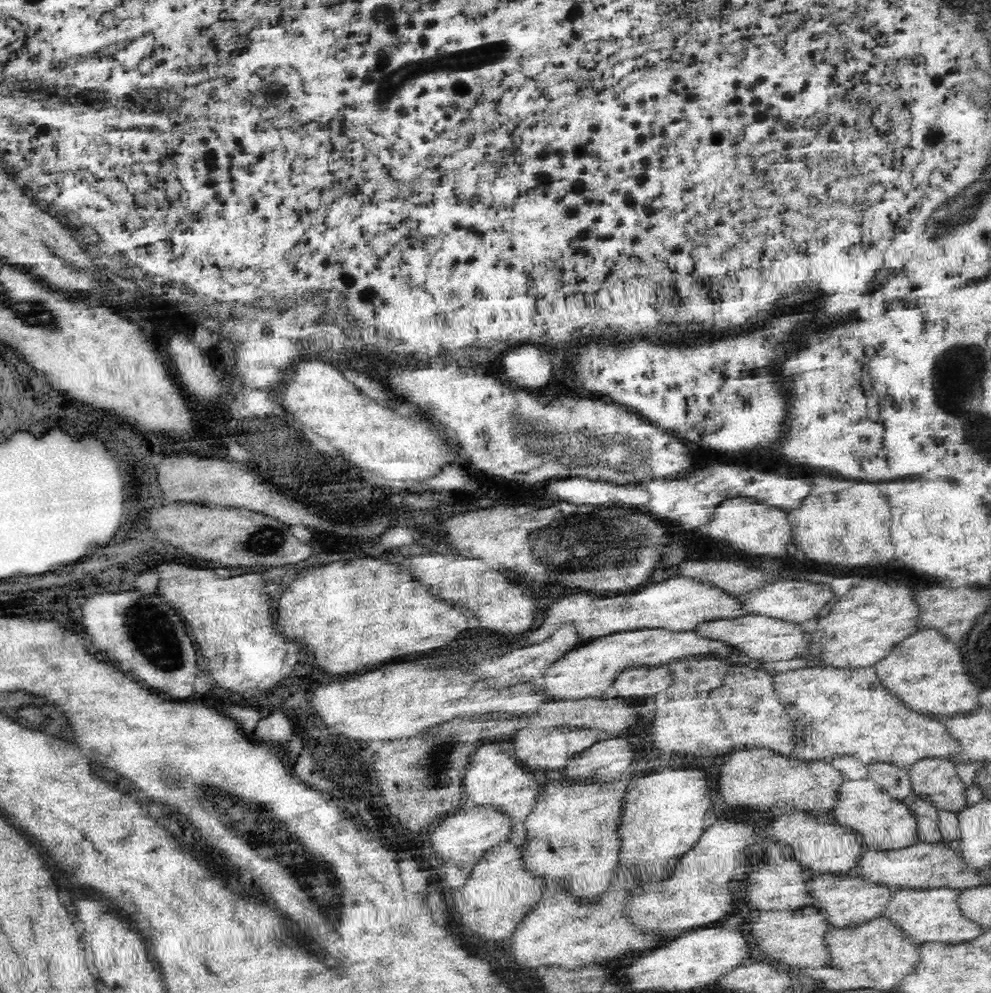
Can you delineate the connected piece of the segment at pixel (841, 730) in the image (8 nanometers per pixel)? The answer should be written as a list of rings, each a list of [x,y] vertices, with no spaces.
[[[874,666],[870,668],[800,668],[772,676],[772,690],[780,706],[786,710],[788,720],[798,726],[798,740],[790,754],[792,760],[814,764],[824,762],[830,764],[834,758],[852,756],[864,766],[870,764],[892,764],[896,768],[908,770],[918,760],[944,758],[948,760],[956,750],[956,740],[952,740],[940,722],[940,718],[918,716],[918,712],[910,712],[904,704],[900,704],[892,694],[884,690],[880,680],[876,678]]]

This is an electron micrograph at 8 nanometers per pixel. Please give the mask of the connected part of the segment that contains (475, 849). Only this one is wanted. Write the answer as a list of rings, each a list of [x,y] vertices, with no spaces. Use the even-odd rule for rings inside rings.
[[[472,808],[468,812],[464,810],[464,812],[458,812],[458,814],[446,818],[436,828],[436,832],[432,834],[432,850],[438,858],[448,860],[446,864],[452,862],[458,868],[474,868],[486,852],[508,842],[510,834],[512,834],[512,826],[514,824],[510,824],[508,816],[494,812],[494,808]]]

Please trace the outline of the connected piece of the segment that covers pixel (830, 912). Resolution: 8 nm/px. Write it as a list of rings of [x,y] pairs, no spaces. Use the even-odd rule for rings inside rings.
[[[848,874],[840,876],[810,876],[804,884],[812,906],[826,916],[826,924],[830,930],[836,928],[850,928],[850,926],[860,926],[870,920],[882,918],[880,912],[886,904],[886,900],[894,894],[892,888],[882,888],[876,884],[870,884],[866,880],[860,880],[858,876],[852,878]]]

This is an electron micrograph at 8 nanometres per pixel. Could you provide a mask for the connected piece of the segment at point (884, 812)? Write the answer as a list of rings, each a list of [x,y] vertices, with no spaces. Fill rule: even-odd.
[[[846,780],[838,788],[838,798],[834,800],[834,808],[828,812],[828,820],[852,830],[856,836],[860,836],[862,846],[872,852],[892,852],[918,844],[916,818],[910,808],[882,792],[872,780]]]

